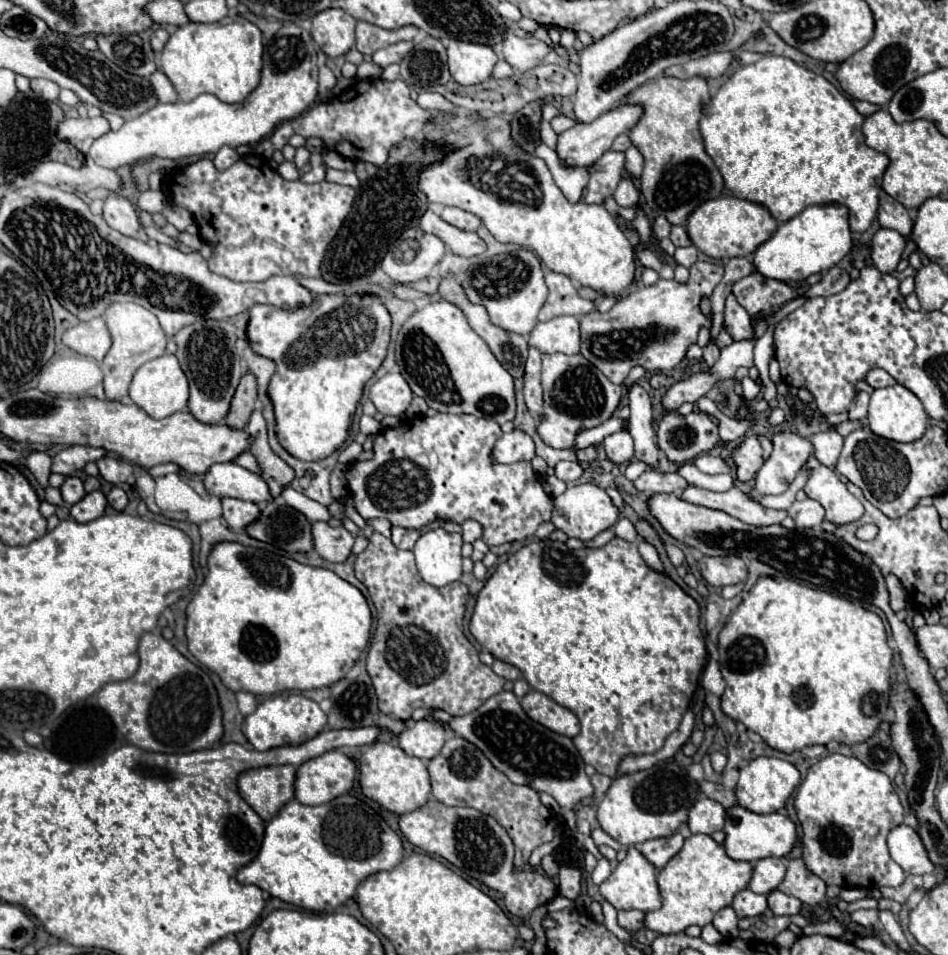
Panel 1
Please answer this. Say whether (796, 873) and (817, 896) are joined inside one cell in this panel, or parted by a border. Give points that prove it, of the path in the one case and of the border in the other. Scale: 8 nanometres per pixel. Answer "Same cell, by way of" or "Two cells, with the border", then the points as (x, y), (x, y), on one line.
Same cell, by way of (802, 878), (805, 887)

